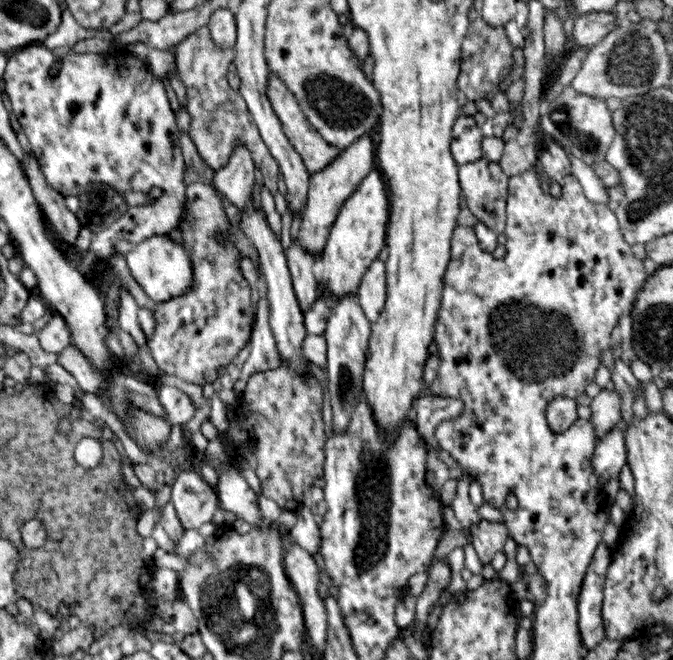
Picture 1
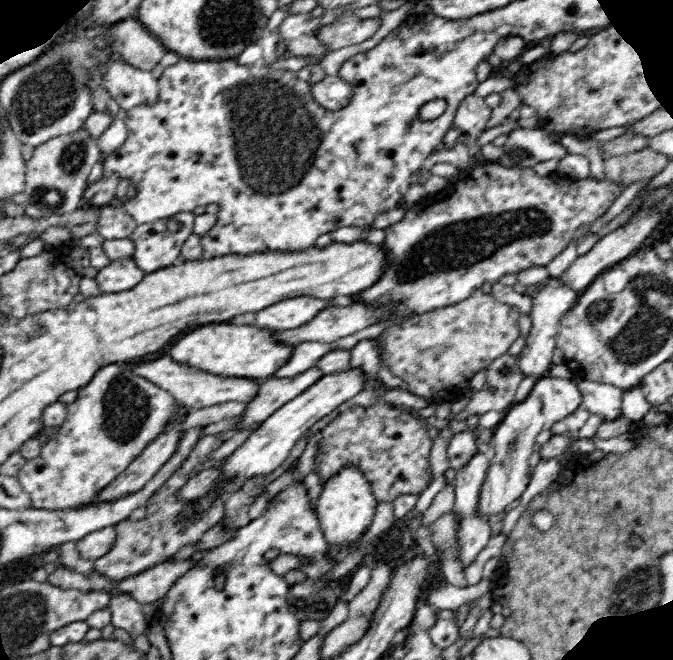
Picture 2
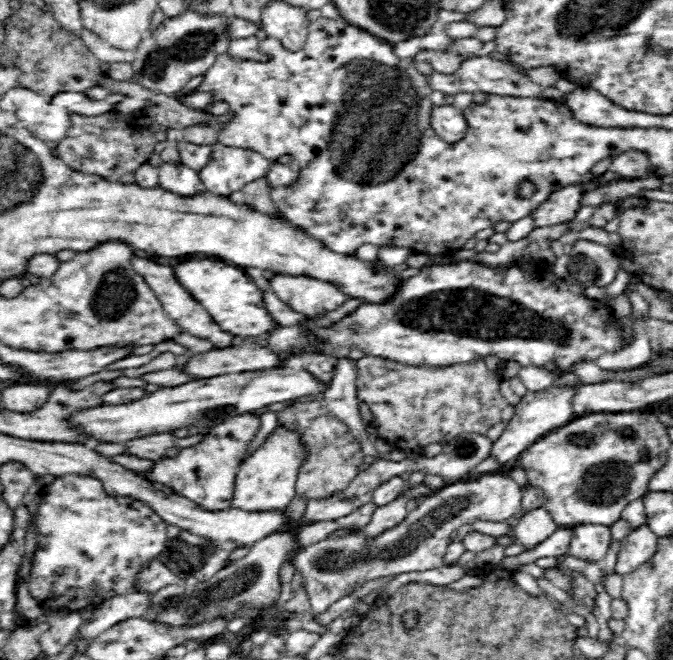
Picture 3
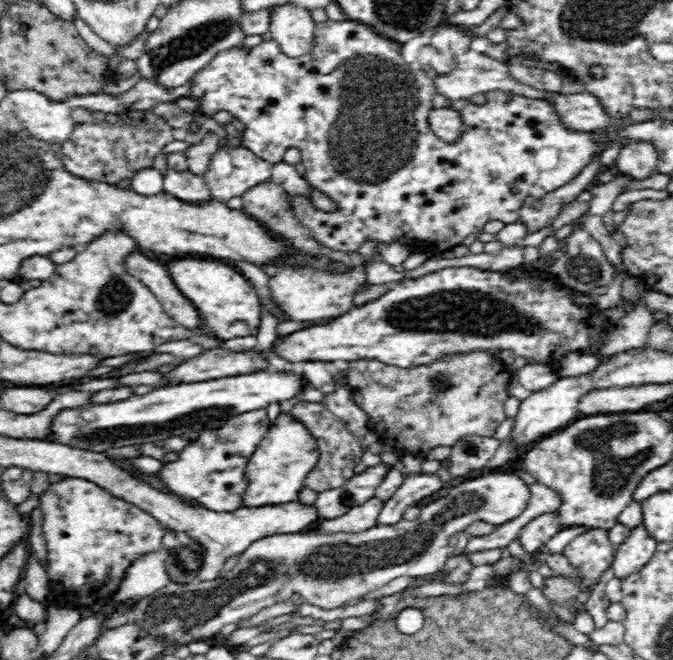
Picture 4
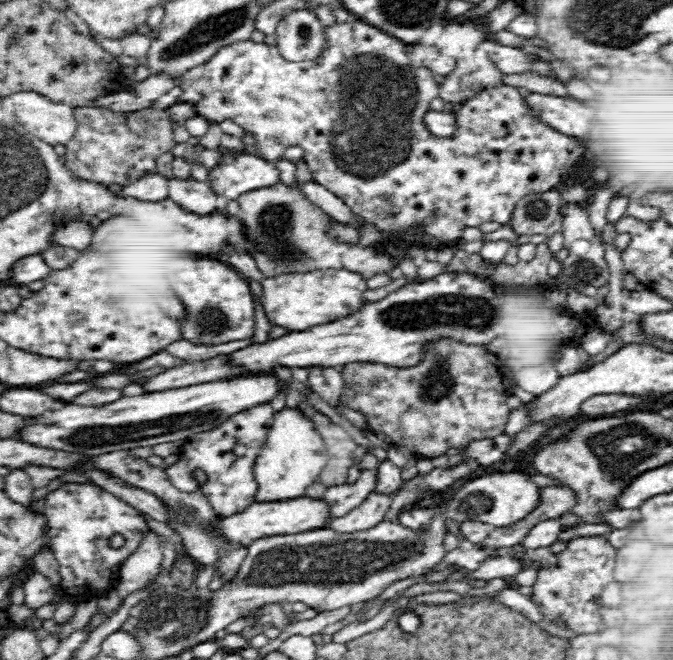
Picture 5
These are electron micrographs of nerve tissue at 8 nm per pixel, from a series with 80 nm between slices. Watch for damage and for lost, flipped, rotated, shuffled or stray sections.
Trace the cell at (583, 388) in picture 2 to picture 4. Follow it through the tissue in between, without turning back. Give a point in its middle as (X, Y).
(537, 533)

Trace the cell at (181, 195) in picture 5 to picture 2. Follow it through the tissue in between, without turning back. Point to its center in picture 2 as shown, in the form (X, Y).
(123, 274)

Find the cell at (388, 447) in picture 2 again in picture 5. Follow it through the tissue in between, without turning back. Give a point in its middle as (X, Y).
(340, 445)

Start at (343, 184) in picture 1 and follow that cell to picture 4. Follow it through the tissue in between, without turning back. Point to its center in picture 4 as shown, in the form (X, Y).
(153, 274)

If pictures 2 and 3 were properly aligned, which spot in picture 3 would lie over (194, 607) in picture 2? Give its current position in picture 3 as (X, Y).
(76, 500)

